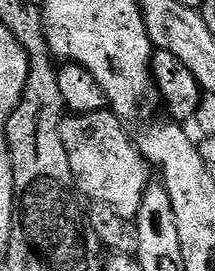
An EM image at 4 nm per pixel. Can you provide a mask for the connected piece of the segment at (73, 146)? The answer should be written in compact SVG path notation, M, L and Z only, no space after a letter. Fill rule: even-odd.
M109 109L86 115L70 114L61 124L61 141L63 149L67 153L67 161L71 163L71 173L78 192L86 200L111 205L111 209L115 209L115 213L119 213L119 217L133 221L137 218L139 205L147 186L147 178L145 179L147 164L142 159L140 151L137 150L136 142L131 135L129 139L125 127L123 120Z

